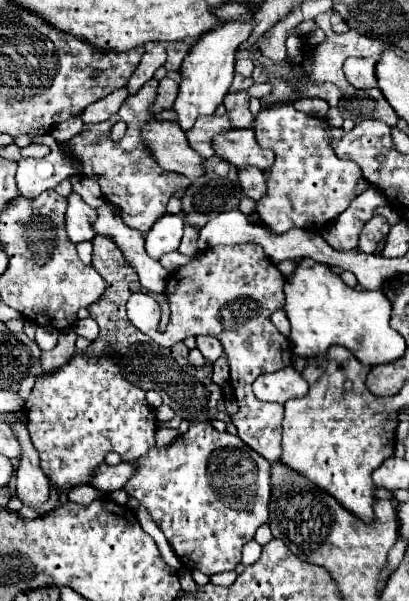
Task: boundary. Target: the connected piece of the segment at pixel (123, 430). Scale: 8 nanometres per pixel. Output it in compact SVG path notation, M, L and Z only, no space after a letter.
M76 352L72 360L68 360L68 364L36 378L36 386L26 400L26 414L32 444L40 454L40 466L44 474L54 480L56 488L64 492L68 492L72 486L86 484L92 470L96 470L96 466L104 462L108 452L118 452L122 456L122 462L140 458L154 446L154 432L158 428L154 410L146 402L146 392L128 382L120 374L120 368L112 358L86 358L84 352Z

